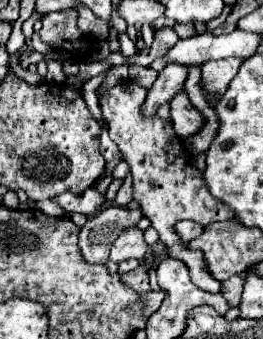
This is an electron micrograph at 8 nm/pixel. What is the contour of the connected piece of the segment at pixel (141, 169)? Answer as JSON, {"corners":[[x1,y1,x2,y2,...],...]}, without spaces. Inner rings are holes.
{"corners":[[114,86,100,98,100,108,104,118,110,124,110,138,120,148,124,160,128,162,132,176,134,176,134,200,140,202,144,216,156,228,160,242,168,248,168,254,182,260,190,270,190,280,206,290,206,292,220,292,220,282,210,276,206,270,206,260,202,252,194,252,178,238,174,224,180,220,194,220,202,226,208,226,216,220,230,220,234,212,224,204,218,202,210,190,206,190,206,182,202,174,190,164,190,154,184,150,184,142,174,134,172,120,164,120,160,116,146,118,140,112,142,100,146,100,146,88,142,86]]}

